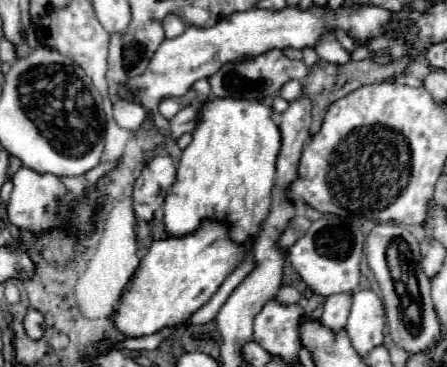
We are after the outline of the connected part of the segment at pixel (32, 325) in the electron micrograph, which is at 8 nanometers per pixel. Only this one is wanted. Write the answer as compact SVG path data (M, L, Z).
M29 309L27 317L25 317L25 331L31 339L39 339L43 337L43 329L45 329L45 319L39 311L35 309Z

